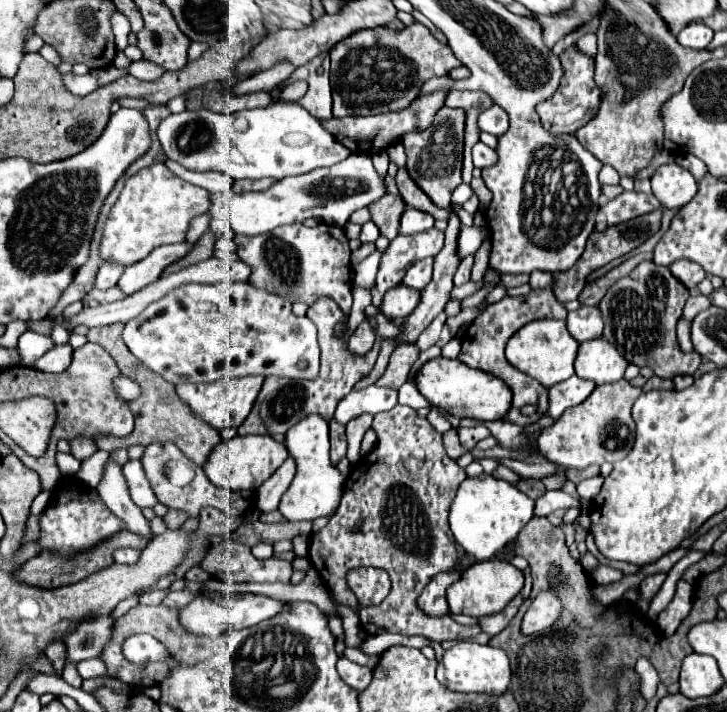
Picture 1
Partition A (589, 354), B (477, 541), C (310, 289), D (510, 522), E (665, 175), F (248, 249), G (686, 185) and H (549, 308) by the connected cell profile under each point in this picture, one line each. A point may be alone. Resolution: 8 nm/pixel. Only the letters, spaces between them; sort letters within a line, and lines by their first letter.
A
B D
C F
E G
H

